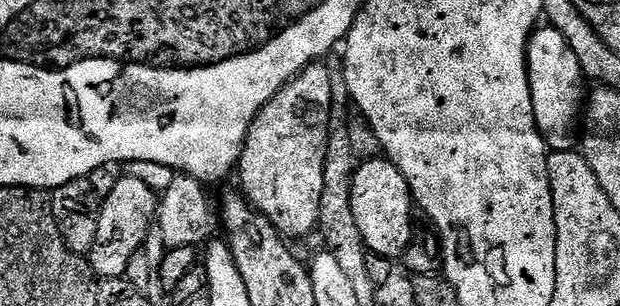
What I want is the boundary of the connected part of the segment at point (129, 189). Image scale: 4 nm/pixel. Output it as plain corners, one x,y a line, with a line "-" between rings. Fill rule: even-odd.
138,175
123,176
111,188
107,200
102,201
99,210
99,221
97,222
97,238
93,250
89,254
91,269
95,271
96,277
103,280
117,280
127,275
127,267
133,258
144,247
146,235
149,234
150,226
157,220
157,194
146,185

